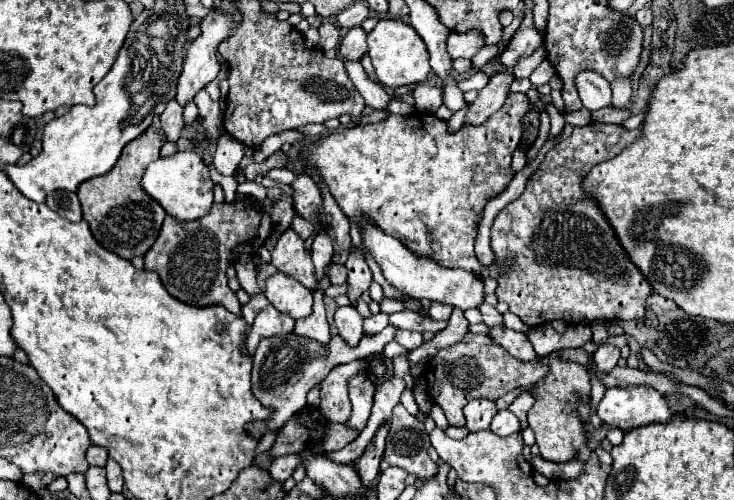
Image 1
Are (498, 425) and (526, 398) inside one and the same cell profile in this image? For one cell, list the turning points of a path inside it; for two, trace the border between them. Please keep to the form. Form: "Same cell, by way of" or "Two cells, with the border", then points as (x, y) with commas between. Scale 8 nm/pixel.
Two cells, with the border (508, 409), (513, 415), (515, 415), (515, 417), (517, 417), (517, 419), (519, 419), (520, 432)

